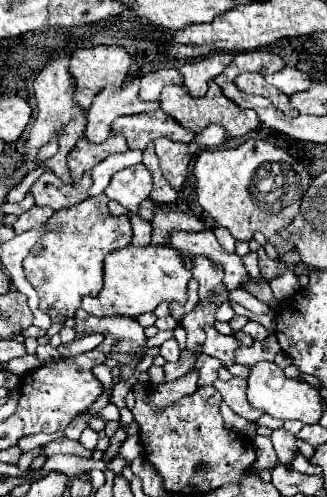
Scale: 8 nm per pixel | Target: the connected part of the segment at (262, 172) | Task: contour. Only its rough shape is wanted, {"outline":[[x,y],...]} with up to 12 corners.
{"outline":[[247,138],[203,150],[197,202],[237,240],[281,230],[311,176],[287,150]]}

